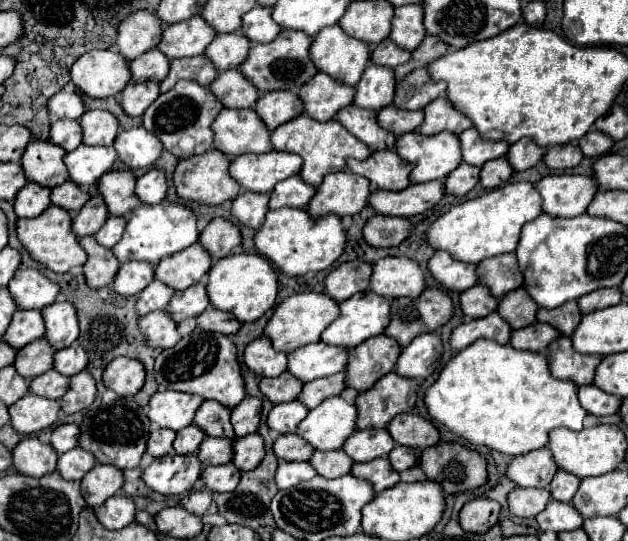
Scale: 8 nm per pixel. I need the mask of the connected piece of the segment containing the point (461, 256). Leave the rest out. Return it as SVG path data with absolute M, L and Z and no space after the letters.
M507 183L477 199L453 205L425 233L433 249L449 251L461 263L481 263L487 257L511 253L517 247L519 231L525 223L541 215L541 197L531 183Z

